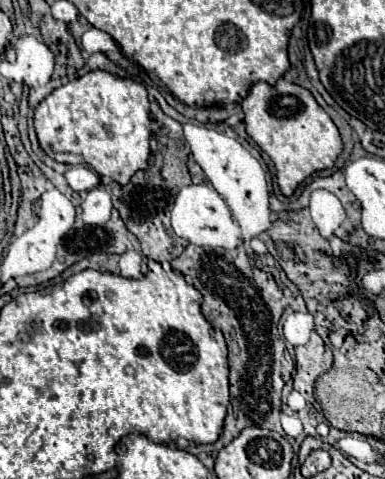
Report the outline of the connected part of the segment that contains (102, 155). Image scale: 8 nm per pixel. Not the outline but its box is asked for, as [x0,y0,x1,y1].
[35,70,151,186]

